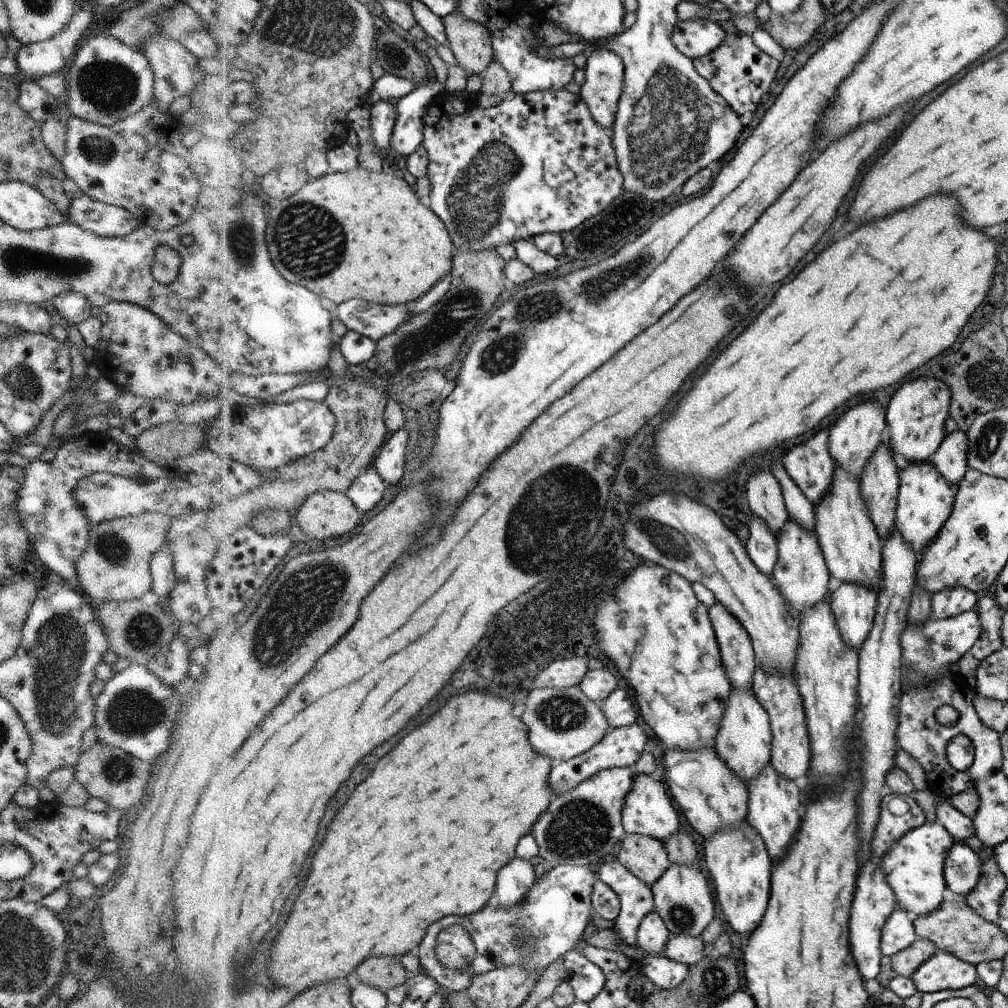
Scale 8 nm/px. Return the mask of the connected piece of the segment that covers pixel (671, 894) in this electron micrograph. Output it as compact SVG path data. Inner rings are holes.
M671 864L663 877L654 882L652 892L654 911L663 919L670 936L700 937L710 925L710 920L714 918L716 908L714 908L714 898L712 898L710 884L702 876L702 872L692 865Z

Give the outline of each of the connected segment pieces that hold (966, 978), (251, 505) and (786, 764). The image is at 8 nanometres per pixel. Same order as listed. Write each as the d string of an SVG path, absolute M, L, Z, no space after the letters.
M936 949L932 959L924 962L910 978L921 993L967 989L976 984L976 968L951 953Z
M343 379L342 381L334 381L332 383L331 392L329 393L327 404L336 414L339 424L335 433L335 438L326 446L326 448L317 451L315 454L306 456L290 465L284 470L280 470L277 474L262 487L256 488L241 498L236 498L230 505L223 503L217 505L211 516L209 517L209 531L213 538L220 540L223 537L230 539L236 532L243 527L251 525L252 516L258 510L264 510L268 506L276 506L276 508L288 508L291 513L298 511L314 494L323 491L342 491L347 493L355 484L360 476L364 475L370 468L376 467L376 460L380 457L380 452L384 450L384 446L392 441L393 432L388 430L388 398L382 392L376 392L364 385L360 385L357 380L350 381Z
M759 669L755 673L753 696L758 699L762 709L767 712L771 727L771 766L788 781L803 781L808 776L810 764L810 742L807 736L803 700L799 694L796 680L780 679L768 675L767 671Z

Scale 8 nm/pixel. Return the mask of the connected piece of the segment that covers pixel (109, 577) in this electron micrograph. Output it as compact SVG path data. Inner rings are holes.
M143 513L117 517L92 526L86 550L76 562L77 588L94 605L105 601L141 599L152 589L150 562L166 543L171 517L163 513Z

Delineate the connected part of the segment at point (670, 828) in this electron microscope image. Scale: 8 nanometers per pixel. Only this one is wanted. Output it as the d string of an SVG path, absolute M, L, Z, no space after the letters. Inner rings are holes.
M636 773L634 788L627 795L626 805L623 807L622 824L626 834L647 835L666 843L678 831L680 818L672 808L672 800L666 794L666 788L650 775Z

